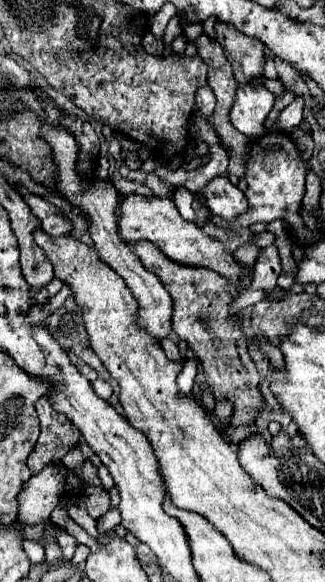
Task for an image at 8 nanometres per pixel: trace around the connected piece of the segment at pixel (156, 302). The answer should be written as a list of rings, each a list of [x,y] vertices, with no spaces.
[[[33,87],[33,91],[37,93],[39,101],[45,105],[45,111],[49,115],[49,123],[41,129],[41,135],[45,137],[45,141],[49,141],[57,167],[59,167],[59,191],[65,199],[69,199],[73,205],[77,205],[89,219],[91,219],[91,239],[95,243],[95,249],[101,257],[101,261],[105,261],[107,265],[111,265],[127,283],[127,287],[131,289],[133,297],[139,303],[139,325],[143,329],[147,329],[147,333],[151,333],[153,337],[171,337],[173,329],[171,329],[171,313],[173,313],[173,303],[169,293],[165,291],[165,287],[161,285],[161,281],[157,279],[157,275],[153,275],[151,271],[147,271],[141,261],[135,257],[135,253],[131,251],[131,247],[127,243],[123,243],[119,239],[119,233],[115,229],[115,205],[117,205],[117,189],[111,183],[105,181],[81,181],[75,169],[75,155],[77,155],[77,141],[73,141],[73,137],[69,137],[69,133],[65,133],[65,129],[53,127],[53,121],[59,119],[59,107],[53,103],[53,99],[39,87]]]

